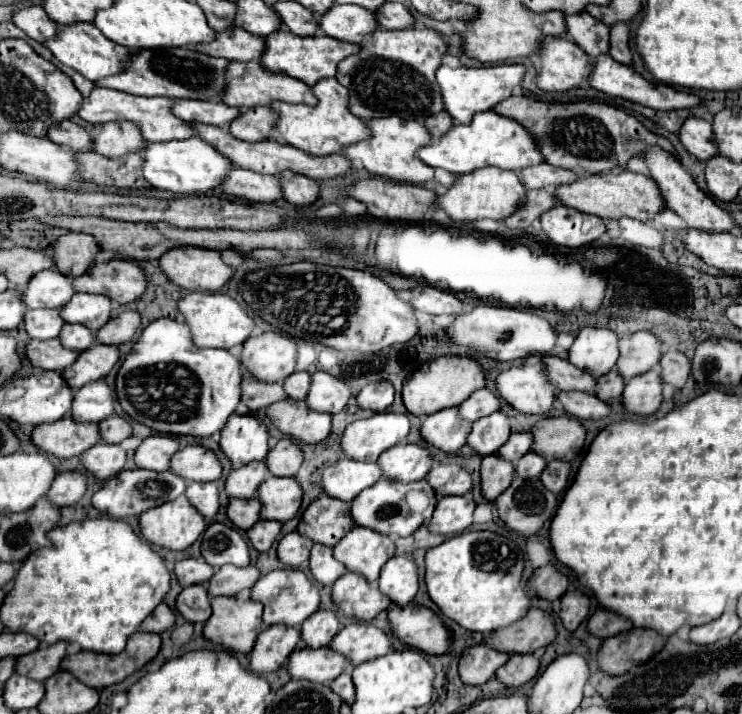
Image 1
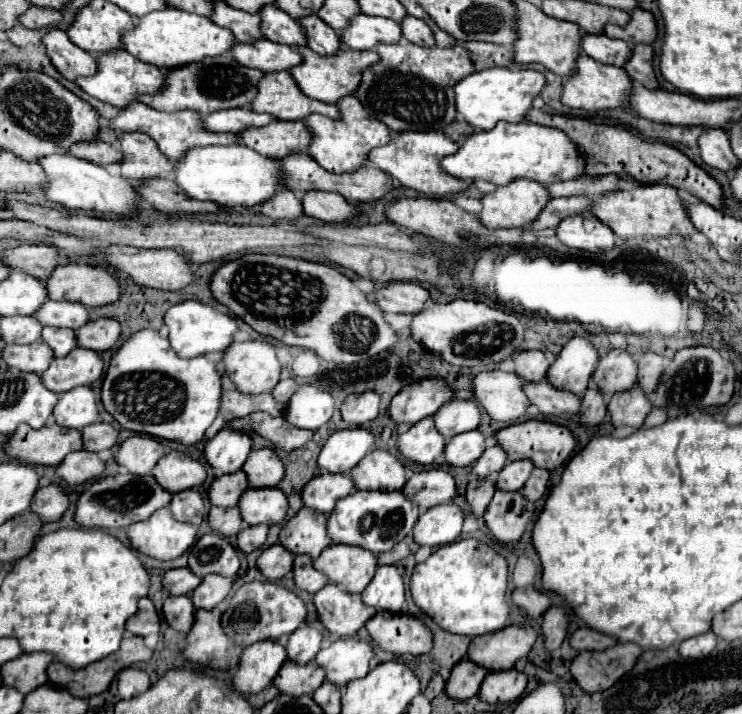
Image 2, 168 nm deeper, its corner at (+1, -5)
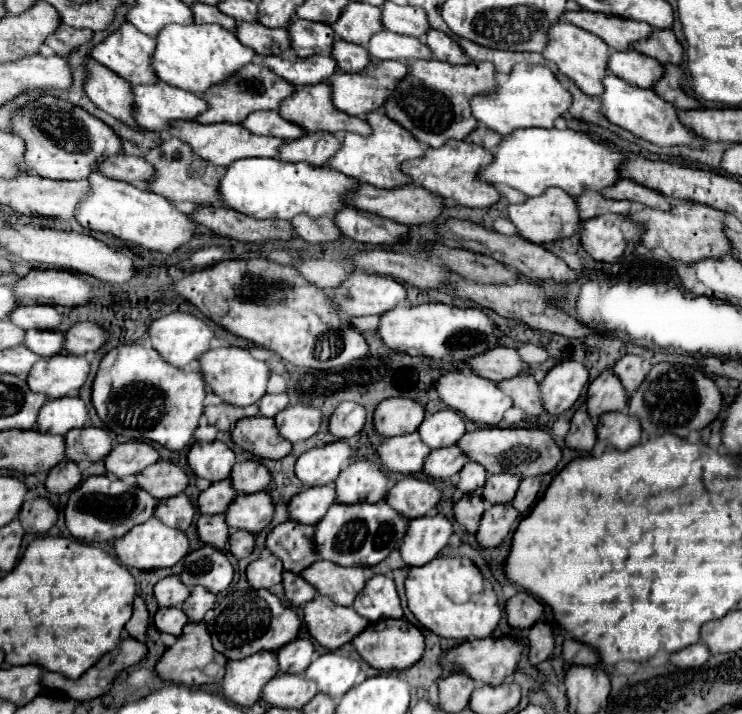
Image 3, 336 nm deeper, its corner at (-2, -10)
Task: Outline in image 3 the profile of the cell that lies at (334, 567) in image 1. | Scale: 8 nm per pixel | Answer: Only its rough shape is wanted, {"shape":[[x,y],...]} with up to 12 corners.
{"shape":[[294,572],[282,574],[286,600],[302,606],[316,590]]}

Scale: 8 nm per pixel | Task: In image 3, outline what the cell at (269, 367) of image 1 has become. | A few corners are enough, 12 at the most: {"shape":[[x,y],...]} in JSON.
{"shape":[[244,348],[198,356],[204,382],[224,404],[250,406],[270,370]]}

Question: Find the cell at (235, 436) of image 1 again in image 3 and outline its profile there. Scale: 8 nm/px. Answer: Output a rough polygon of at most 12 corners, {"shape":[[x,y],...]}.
{"shape":[[194,442],[186,460],[196,476],[230,478],[236,456],[222,442]]}

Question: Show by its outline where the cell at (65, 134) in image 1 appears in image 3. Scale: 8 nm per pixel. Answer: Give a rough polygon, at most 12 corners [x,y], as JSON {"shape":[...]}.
{"shape":[[114,156],[98,168],[120,182],[150,182],[154,166],[136,156]]}

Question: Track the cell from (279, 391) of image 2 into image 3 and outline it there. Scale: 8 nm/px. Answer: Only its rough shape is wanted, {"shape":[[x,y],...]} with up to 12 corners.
{"shape":[[264,394],[260,414],[274,418],[288,406],[286,394]]}

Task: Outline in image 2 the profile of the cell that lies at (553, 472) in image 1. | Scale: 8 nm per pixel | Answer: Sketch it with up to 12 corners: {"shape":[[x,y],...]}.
{"shape":[[535,469],[521,489],[527,499],[539,501],[547,493],[549,471]]}

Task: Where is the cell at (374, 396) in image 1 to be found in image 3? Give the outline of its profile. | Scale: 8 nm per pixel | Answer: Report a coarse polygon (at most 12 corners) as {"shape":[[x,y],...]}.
{"shape":[[342,402],[330,416],[328,428],[338,440],[362,430],[366,410]]}

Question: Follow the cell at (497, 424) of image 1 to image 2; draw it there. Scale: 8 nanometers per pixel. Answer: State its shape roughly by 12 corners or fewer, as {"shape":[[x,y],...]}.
{"shape":[[477,429],[445,445],[445,461],[453,467],[475,463],[485,451]]}

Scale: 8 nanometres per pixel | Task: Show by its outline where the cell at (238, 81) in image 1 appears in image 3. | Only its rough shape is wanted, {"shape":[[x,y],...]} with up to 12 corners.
{"shape":[[298,86],[278,110],[308,132],[370,136],[364,118],[340,112],[332,88]]}

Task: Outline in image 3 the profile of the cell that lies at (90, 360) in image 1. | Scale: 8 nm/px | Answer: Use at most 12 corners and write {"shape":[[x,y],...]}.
{"shape":[[84,356],[38,360],[28,388],[48,398],[70,396],[88,378]]}

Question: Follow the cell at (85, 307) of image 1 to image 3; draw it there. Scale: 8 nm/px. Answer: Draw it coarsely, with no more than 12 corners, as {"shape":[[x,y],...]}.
{"shape":[[16,306],[8,320],[24,330],[56,330],[54,306]]}

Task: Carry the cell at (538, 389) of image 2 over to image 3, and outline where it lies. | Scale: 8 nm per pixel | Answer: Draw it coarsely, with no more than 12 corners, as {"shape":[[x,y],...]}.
{"shape":[[530,374],[500,380],[516,408],[528,416],[544,412],[538,382]]}

